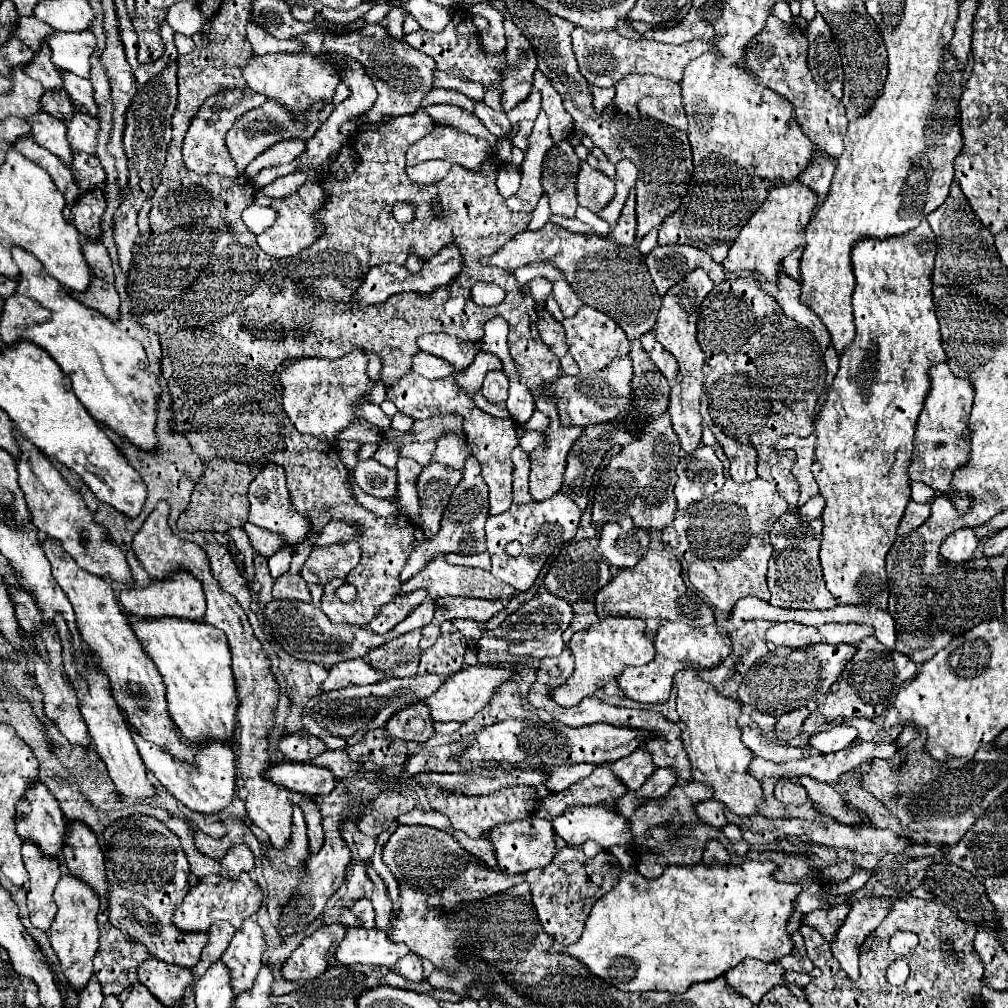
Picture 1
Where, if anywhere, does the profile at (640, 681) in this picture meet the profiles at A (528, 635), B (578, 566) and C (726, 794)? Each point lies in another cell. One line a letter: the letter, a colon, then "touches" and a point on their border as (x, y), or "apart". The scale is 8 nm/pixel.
A: apart
B: apart
C: touches (684, 668)

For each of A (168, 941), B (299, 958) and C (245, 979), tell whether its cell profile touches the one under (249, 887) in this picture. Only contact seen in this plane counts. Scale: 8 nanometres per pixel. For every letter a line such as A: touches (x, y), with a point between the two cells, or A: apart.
A: touches (175, 922)
B: apart
C: touches (241, 921)

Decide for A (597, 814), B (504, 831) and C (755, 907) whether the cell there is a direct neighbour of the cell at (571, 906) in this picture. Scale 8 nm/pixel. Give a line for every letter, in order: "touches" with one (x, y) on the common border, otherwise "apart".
A: touches (574, 845)
B: touches (543, 866)
C: touches (591, 908)

